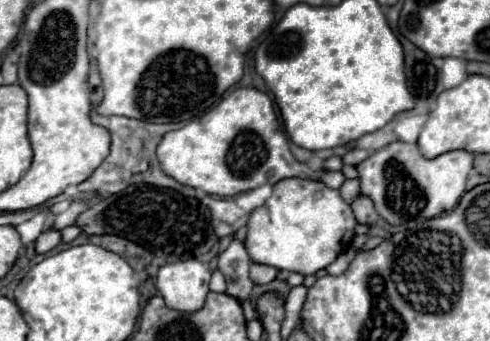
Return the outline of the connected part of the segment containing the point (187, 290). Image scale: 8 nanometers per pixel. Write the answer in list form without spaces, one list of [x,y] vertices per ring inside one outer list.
[[[197,259],[167,263],[157,273],[157,289],[167,307],[177,311],[199,311],[209,293],[211,271]]]

